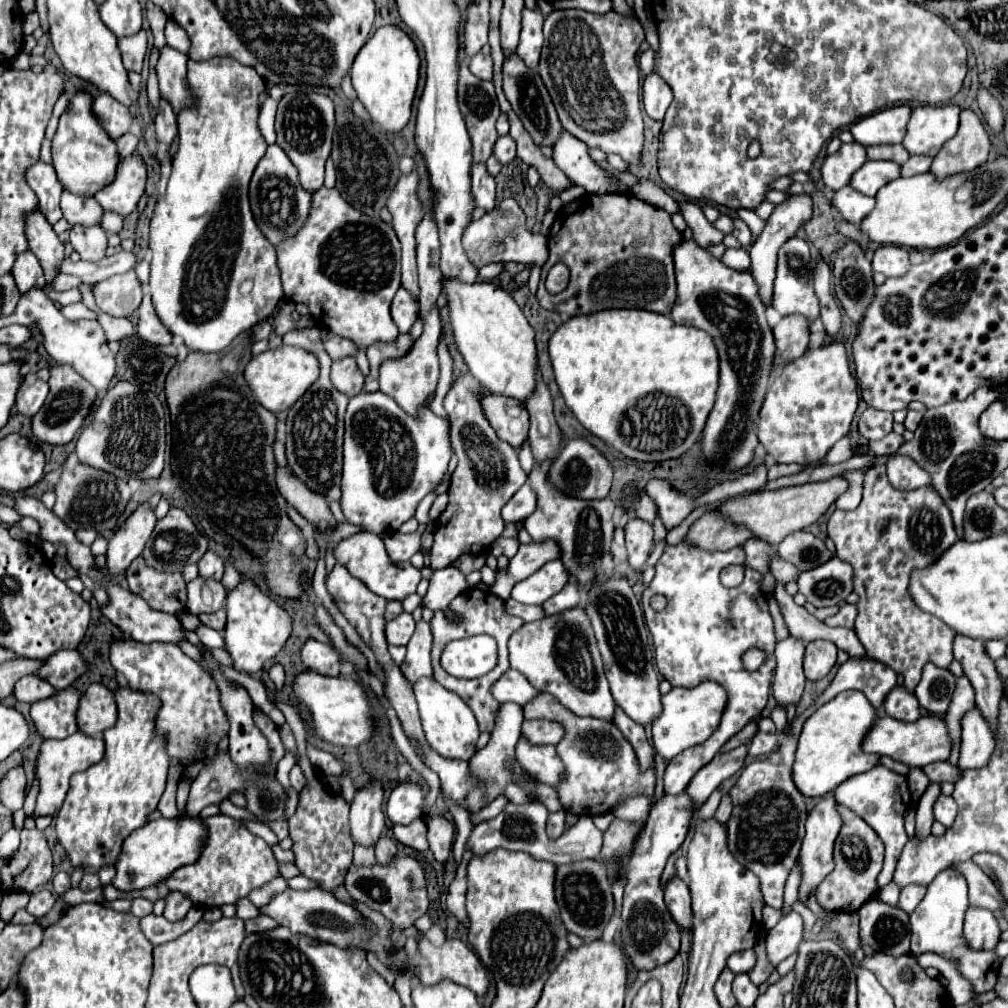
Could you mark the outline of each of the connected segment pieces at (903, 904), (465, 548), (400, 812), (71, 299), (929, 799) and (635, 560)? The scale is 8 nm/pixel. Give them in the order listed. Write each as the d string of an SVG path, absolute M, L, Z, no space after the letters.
M908 885L908 887L904 887L902 893L900 893L898 907L900 907L904 913L910 915L910 913L918 907L918 903L922 901L924 893L926 893L926 887L920 887L920 885Z
M472 373L458 375L444 397L444 409L448 411L450 419L450 439L452 449L458 457L458 467L454 469L450 479L448 507L436 519L434 545L430 551L432 569L442 569L464 553L486 551L504 529L504 519L500 517L502 505L528 479L518 463L518 451L498 439L494 429L490 427L480 407L482 397L482 387L472 377Z
M400 783L392 789L388 803L386 803L386 815L396 825L408 825L414 819L420 819L424 807L424 797L418 789L418 785L412 783Z
M70 289L70 291L56 292L48 291L48 296L53 302L59 301L62 306L66 306L80 301L80 291L78 289Z
M930 783L928 789L924 791L924 795L920 797L918 811L916 811L916 839L926 839L930 835L930 827L934 823L932 805L934 805L938 795L940 795L940 785Z
M630 519L624 531L626 531L628 563L632 565L632 569L642 571L652 551L652 527L642 519Z

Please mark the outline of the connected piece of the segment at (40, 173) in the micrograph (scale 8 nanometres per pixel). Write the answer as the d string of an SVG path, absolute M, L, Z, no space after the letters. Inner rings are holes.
M38 161L36 165L32 165L26 171L26 181L32 187L32 191L36 193L38 201L40 201L40 209L46 215L48 223L54 225L56 221L60 221L62 219L62 211L60 211L62 185L58 181L56 169L48 163Z

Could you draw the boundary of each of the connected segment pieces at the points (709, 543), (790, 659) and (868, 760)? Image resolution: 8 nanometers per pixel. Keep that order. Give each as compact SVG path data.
M706 513L692 523L688 535L684 537L684 543L702 547L702 551L728 551L742 545L750 537L750 531L744 527L734 527L732 523L722 521L718 513Z
M784 639L776 643L774 655L778 661L774 683L772 683L772 695L776 699L776 707L786 709L788 705L798 705L806 677L802 673L802 657L804 657L806 645L800 639Z
M844 691L826 705L818 707L806 719L798 737L796 761L792 769L792 777L798 791L806 797L822 797L834 791L848 777L876 767L880 755L862 751L862 743L876 719L878 711L872 707L872 703L868 703L866 695L860 691Z

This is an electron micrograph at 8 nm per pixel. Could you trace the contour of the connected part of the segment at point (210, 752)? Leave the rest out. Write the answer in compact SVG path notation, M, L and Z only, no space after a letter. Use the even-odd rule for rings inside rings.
M132 639L118 641L110 649L110 661L118 673L128 679L128 685L134 691L152 693L160 699L160 709L156 713L156 735L166 739L166 751L176 761L198 761L212 759L216 755L218 743L228 737L228 715L224 715L224 707L220 707L220 691L216 691L216 681L188 655L180 651L178 645L172 643L136 643Z

